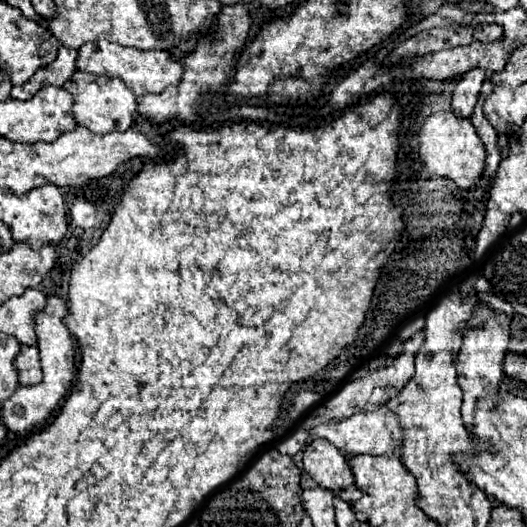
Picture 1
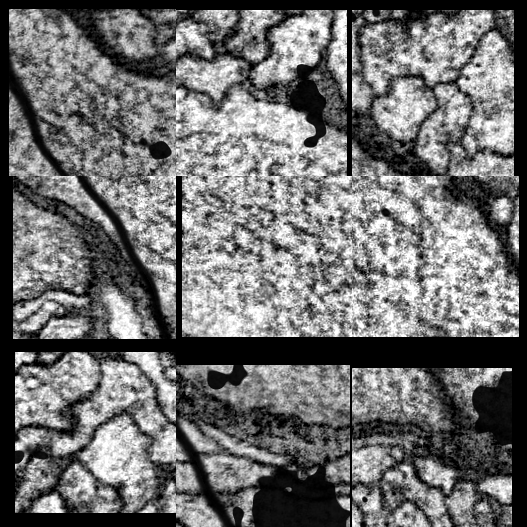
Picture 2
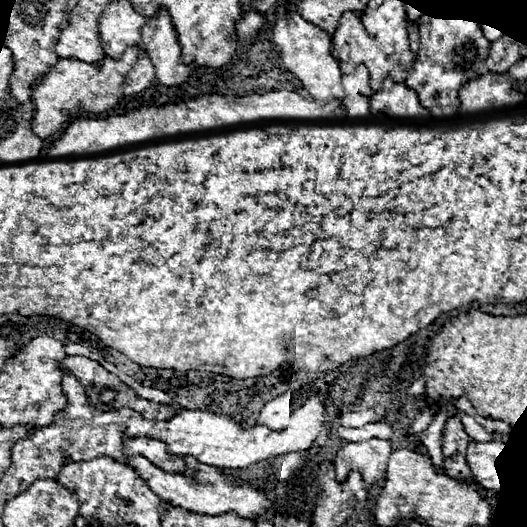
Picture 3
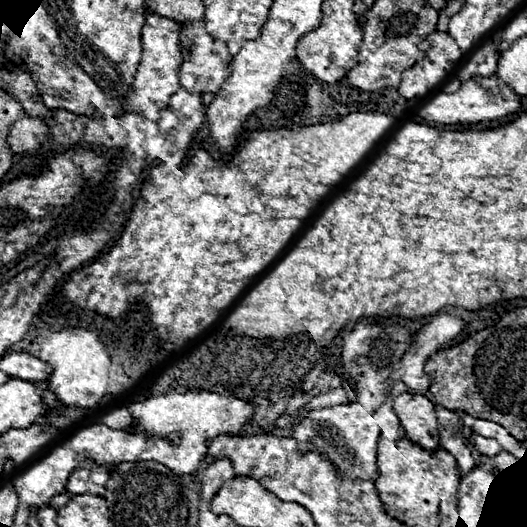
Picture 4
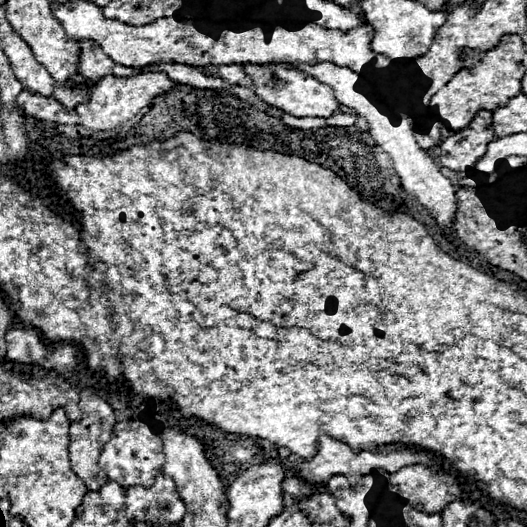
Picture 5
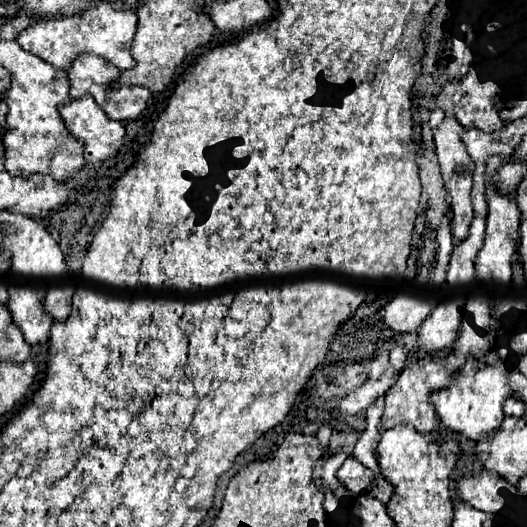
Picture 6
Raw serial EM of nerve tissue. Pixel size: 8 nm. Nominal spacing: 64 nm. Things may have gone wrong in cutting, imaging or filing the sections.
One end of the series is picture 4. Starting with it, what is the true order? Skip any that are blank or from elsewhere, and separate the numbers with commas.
4, 1, 5, 2, 6, 3

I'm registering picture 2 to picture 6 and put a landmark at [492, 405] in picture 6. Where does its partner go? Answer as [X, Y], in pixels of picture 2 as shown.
[122, 468]

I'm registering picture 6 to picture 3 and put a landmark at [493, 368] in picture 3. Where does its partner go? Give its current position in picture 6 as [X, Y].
[280, 495]

